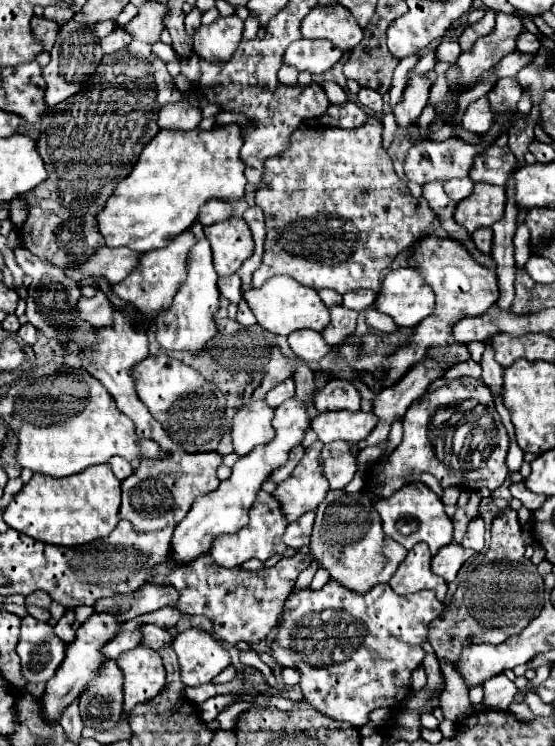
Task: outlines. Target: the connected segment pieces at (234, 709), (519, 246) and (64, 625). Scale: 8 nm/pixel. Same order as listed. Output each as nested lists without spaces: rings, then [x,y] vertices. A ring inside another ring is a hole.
[[[237,701],[237,703],[229,705],[229,707],[225,707],[225,709],[219,713],[219,717],[217,717],[221,729],[235,729],[237,717],[239,717],[243,711],[251,709],[251,707],[255,707],[251,701]]]
[[[521,221],[517,225],[517,233],[515,233],[515,263],[519,267],[523,267],[529,257],[531,257],[531,251],[529,251],[529,227],[525,225],[525,221]]]
[[[67,607],[65,615],[63,615],[63,617],[59,619],[59,623],[53,627],[55,633],[57,633],[57,637],[61,637],[65,643],[71,643],[71,641],[75,639],[75,629],[71,627],[73,621],[75,621],[75,611],[73,611],[73,607]]]

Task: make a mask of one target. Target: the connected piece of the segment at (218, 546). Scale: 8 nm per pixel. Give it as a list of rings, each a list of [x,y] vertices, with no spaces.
[[[259,491],[257,495],[257,501],[253,503],[253,507],[249,509],[249,525],[239,529],[237,533],[233,535],[219,535],[215,541],[213,541],[213,547],[211,547],[211,557],[221,565],[221,567],[239,567],[243,561],[249,561],[249,559],[259,559],[259,561],[267,561],[271,555],[275,553],[285,553],[287,545],[283,543],[283,533],[287,529],[287,519],[281,511],[281,503],[265,493],[265,491]]]

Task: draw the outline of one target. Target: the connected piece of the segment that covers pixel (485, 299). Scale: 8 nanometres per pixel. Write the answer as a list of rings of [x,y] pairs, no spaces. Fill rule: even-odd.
[[[435,235],[423,237],[421,245],[415,247],[415,253],[413,253],[409,265],[417,267],[421,271],[423,279],[433,287],[433,293],[437,297],[437,307],[435,307],[433,315],[429,315],[415,327],[415,335],[411,337],[409,347],[395,351],[383,363],[383,367],[385,367],[383,385],[385,387],[393,385],[397,379],[401,379],[411,365],[415,365],[417,361],[421,361],[425,357],[447,361],[448,366],[444,371],[471,359],[467,345],[459,344],[453,339],[451,327],[453,327],[453,323],[461,321],[463,317],[483,315],[499,297],[495,271],[491,267],[481,267],[481,263],[477,263],[477,259],[473,259],[469,249],[463,247],[463,243],[457,243],[457,239],[441,239]],[[427,347],[435,349],[435,352],[427,353]]]

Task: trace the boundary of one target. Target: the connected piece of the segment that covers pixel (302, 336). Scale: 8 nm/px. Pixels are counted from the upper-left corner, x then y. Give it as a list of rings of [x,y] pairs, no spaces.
[[[293,331],[293,335],[289,335],[289,347],[299,359],[307,363],[319,361],[331,351],[331,347],[317,331]]]

